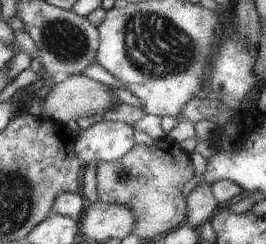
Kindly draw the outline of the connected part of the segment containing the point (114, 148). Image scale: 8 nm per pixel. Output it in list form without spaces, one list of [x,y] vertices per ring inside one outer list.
[[[95,121],[77,134],[75,155],[83,163],[110,162],[123,157],[136,143],[134,129],[124,121]]]

